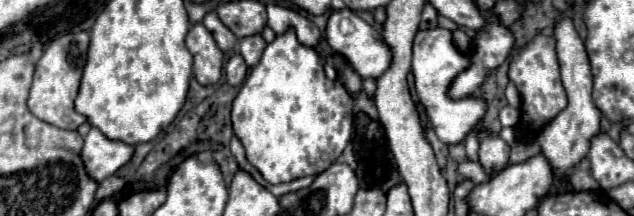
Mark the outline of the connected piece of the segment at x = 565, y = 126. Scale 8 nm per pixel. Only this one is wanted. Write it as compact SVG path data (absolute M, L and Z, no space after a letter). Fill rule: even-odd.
M570 18L560 20L556 24L554 38L556 38L556 50L558 50L558 60L560 60L562 84L568 94L568 106L552 122L544 126L544 130L538 134L538 142L540 142L544 156L548 156L552 168L556 168L556 176L564 176L568 168L576 166L582 158L586 158L592 138L600 132L602 112L592 102L592 72L588 64L588 54Z

